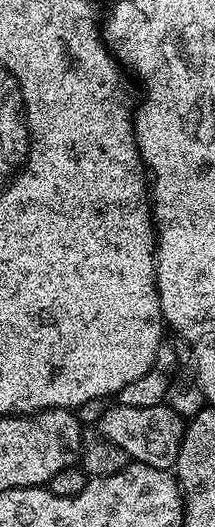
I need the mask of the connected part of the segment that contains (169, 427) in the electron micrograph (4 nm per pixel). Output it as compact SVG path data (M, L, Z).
M118 403L103 413L101 432L114 437L117 447L121 447L132 462L158 469L171 469L176 464L185 436L185 419L164 403L153 407L125 407Z

